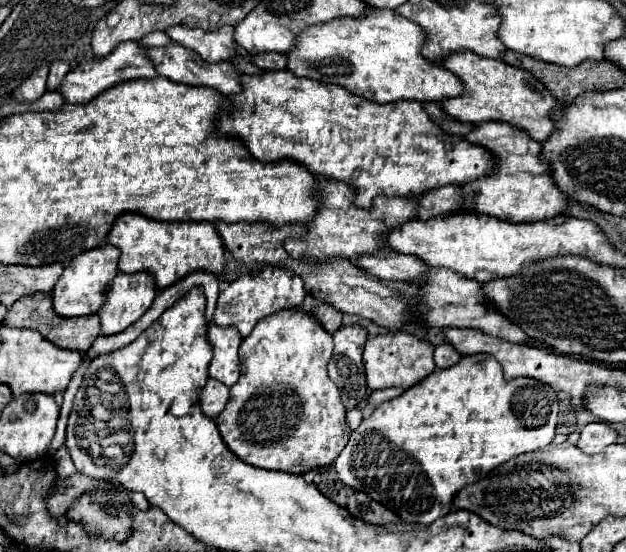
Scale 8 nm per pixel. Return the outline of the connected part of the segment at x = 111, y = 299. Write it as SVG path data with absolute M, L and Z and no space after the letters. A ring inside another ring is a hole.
M119 272L107 286L107 302L97 312L101 318L101 334L111 336L135 324L153 304L155 296L155 280L149 272Z

